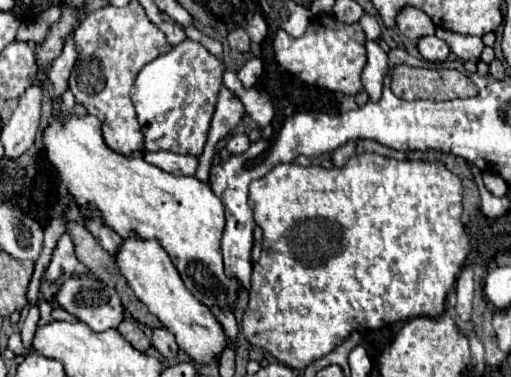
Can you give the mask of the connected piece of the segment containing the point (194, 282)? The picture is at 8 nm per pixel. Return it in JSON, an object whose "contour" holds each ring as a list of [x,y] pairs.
{"contour":[[[53,105],[51,121],[43,131],[43,147],[49,163],[57,169],[61,183],[65,185],[73,203],[79,209],[99,211],[99,215],[103,217],[103,225],[111,227],[123,239],[131,235],[135,235],[137,239],[157,239],[167,251],[167,255],[173,257],[171,261],[177,267],[187,289],[199,301],[203,301],[207,307],[219,305],[233,309],[239,283],[223,273],[223,257],[221,257],[221,235],[225,227],[223,203],[205,183],[201,183],[197,177],[177,177],[165,173],[163,169],[147,163],[143,157],[125,157],[111,151],[101,137],[101,125],[95,115],[89,113],[83,117],[75,113],[65,115],[61,113],[59,105]]]}

